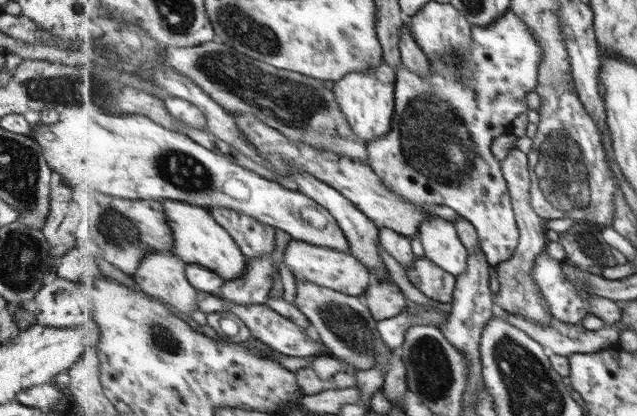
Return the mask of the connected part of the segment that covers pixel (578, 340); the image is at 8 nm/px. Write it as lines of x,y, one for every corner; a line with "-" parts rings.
498,310
498,317
504,318
509,321
512,325
523,329
531,335
535,340
538,340
547,351
547,354
561,355
564,357
570,357
574,354
585,354
590,352
600,351
611,346
619,344
621,339
621,329
617,325
605,325
603,328
593,330
585,329
581,324
571,324
559,319
552,321
550,325
542,325
537,321
528,321
521,315
514,315
505,310

